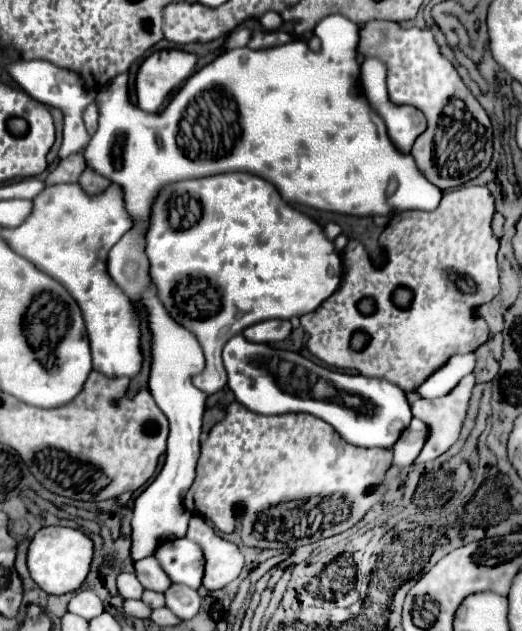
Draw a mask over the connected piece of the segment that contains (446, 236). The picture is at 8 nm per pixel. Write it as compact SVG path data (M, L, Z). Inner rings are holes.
M465 186L465 188L453 190L453 192L445 192L439 208L435 208L433 212L419 212L419 210L415 210L415 212L411 212L409 216L407 216L405 212L393 216L391 222L387 224L387 228L383 230L383 234L379 236L379 246L381 246L381 250L383 250L383 260L377 262L377 264L373 262L373 258L369 256L369 252L365 250L365 246L363 246L361 242L351 240L351 242L347 244L345 252L343 252L345 276L343 276L343 280L341 280L339 290L337 290L331 298L327 298L315 312L305 314L305 316L301 318L301 326L303 326L303 330L309 334L309 340L307 340L309 352L311 352L313 356L317 356L319 360L327 362L329 366L335 366L335 368L351 368L351 370L357 370L359 374L367 376L367 378L385 378L385 380L389 380L391 384L399 386L401 390L411 392L411 390L417 390L417 388L423 384L423 380L427 380L427 378L429 378L439 366L443 366L455 352L457 352L457 354L463 354L463 352L473 352L473 350L477 350L481 344L487 342L487 338L489 338L489 326L487 326L485 320L481 320L481 318L475 316L475 310L477 310L481 304L491 302L491 300L499 294L499 290L501 290L501 284L499 284L499 266L497 266L497 260L495 260L497 250L499 250L499 238L493 234L493 228L491 228L493 214L495 214L495 204L493 204L491 192L489 192L485 186ZM397 288L407 288L407 290L411 290L413 298L411 298L411 304L409 304L409 306L399 308L399 306L391 300L391 296L393 296L393 292L395 292ZM363 298L369 298L369 300L373 302L373 308L375 308L375 310L373 310L371 314L361 314L361 312L359 312L357 306L359 306L359 302L361 302ZM355 332L363 332L363 334L369 336L367 346L365 346L363 350L359 350L359 352L351 350L351 346L349 346L349 344L351 344L351 336L353 336Z

